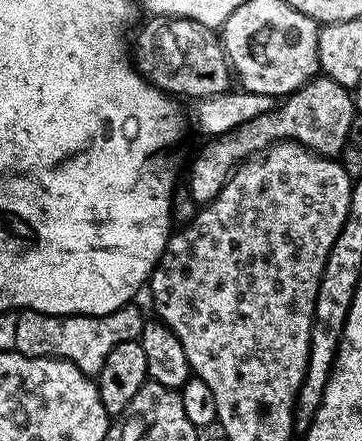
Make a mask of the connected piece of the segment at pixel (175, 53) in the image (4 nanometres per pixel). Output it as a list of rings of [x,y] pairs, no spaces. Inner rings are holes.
[[[154,16],[138,34],[136,69],[147,82],[171,96],[183,94],[191,100],[210,98],[231,89],[232,71],[219,35],[211,27],[190,18]]]

